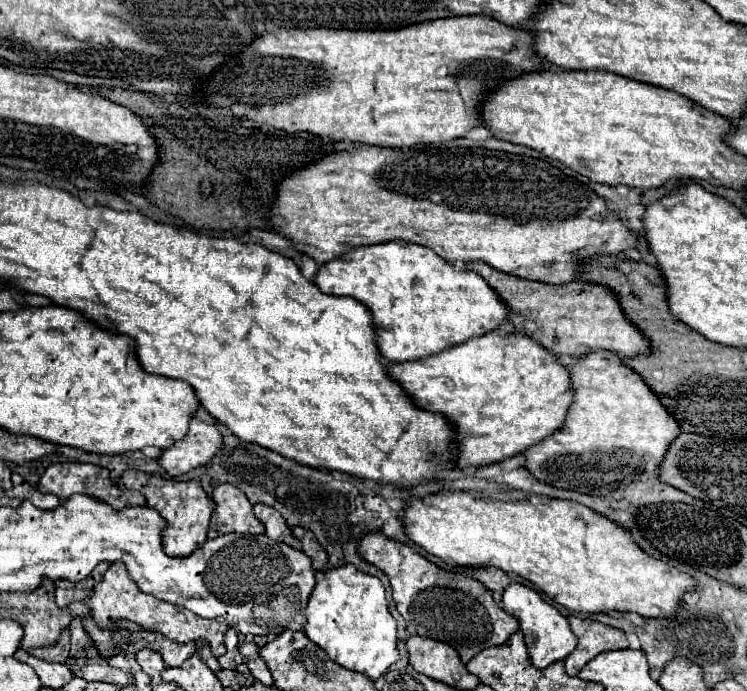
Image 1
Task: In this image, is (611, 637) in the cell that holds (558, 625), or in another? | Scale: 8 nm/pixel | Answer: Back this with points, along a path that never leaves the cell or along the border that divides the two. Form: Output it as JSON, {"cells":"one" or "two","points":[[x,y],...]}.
{"cells":"two","points":[[564,660],[566,660],[566,657],[568,657],[568,655],[572,651],[574,651],[578,642],[576,634],[570,629],[569,618]]}

